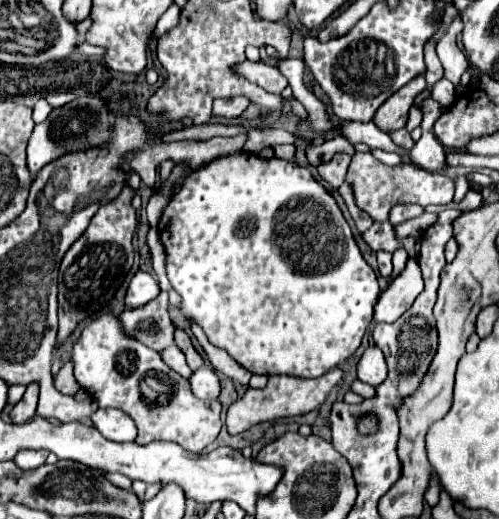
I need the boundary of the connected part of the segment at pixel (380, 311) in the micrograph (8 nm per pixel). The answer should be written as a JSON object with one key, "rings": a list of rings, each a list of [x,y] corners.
{"rings":[[[408,258],[404,270],[388,282],[386,290],[380,294],[374,306],[374,320],[376,322],[396,322],[398,316],[412,306],[414,298],[422,292],[424,282],[420,274],[420,266],[416,258]]]}

